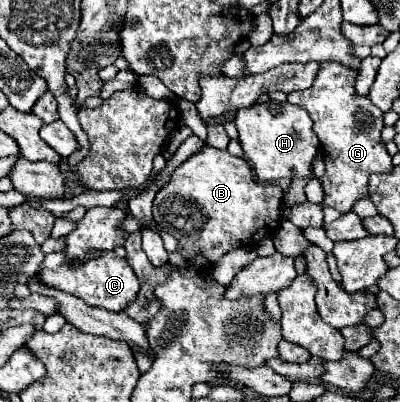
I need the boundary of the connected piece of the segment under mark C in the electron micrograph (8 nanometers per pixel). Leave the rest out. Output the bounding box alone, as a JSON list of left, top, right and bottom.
[37,252,139,312]

